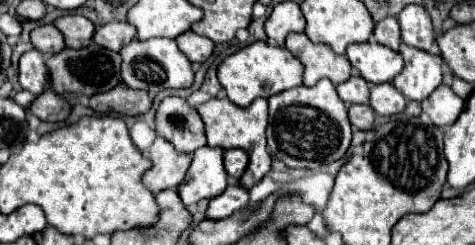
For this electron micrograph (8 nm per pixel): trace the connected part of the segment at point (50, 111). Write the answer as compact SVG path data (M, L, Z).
M46 89L42 95L34 99L30 111L42 121L64 121L70 113L70 103L56 95L52 89Z

